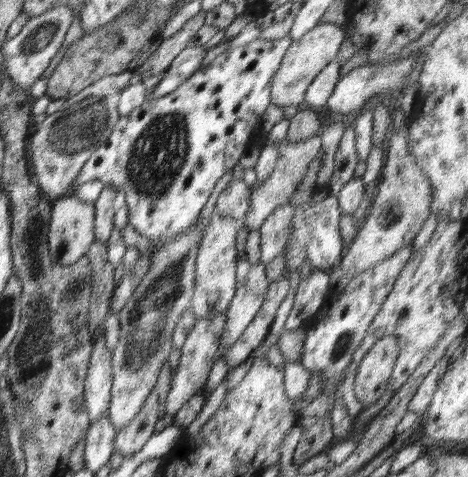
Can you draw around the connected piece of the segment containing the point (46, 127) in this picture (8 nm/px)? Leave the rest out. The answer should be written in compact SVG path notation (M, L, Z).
M129 70L100 78L94 84L84 88L79 94L66 99L65 104L58 112L46 116L46 120L36 126L37 130L33 133L32 142L30 142L30 162L32 162L34 178L44 197L56 201L60 196L67 196L70 193L73 180L80 172L80 169L88 162L88 158L106 142L107 136L110 136L114 126L118 123L120 119L120 114L117 110L119 99L122 90L130 84L132 78L134 78L133 71Z

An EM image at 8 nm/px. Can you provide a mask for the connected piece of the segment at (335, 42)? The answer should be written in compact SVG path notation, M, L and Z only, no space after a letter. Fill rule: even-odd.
M320 23L309 30L300 40L291 42L282 57L271 86L271 104L284 108L290 105L304 107L306 92L320 71L335 60L344 40L345 30L336 23Z

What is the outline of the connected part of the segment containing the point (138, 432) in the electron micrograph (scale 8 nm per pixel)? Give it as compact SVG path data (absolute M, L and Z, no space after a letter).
M155 389L134 420L117 431L114 442L117 452L123 454L125 458L130 458L146 444L146 441L156 432L154 426L158 420L158 406L160 406L160 398Z

